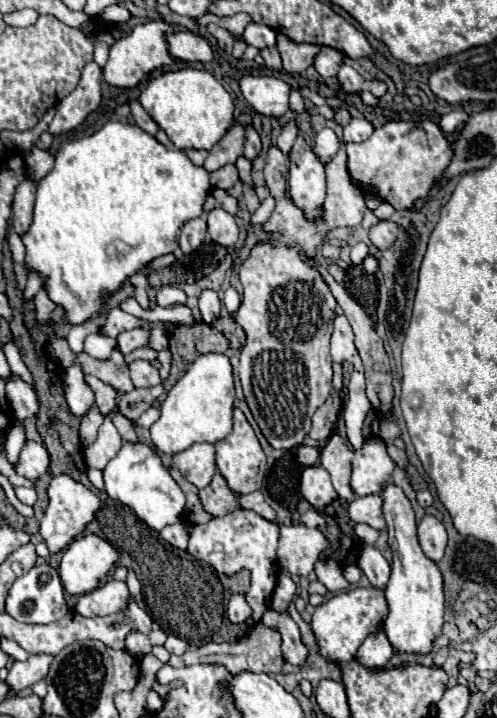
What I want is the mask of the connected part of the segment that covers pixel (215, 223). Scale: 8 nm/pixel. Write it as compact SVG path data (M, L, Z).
M223 209L209 211L207 225L209 225L209 235L213 237L215 243L219 243L223 247L231 247L237 243L239 227L237 227L233 215L229 215L227 211L223 211Z

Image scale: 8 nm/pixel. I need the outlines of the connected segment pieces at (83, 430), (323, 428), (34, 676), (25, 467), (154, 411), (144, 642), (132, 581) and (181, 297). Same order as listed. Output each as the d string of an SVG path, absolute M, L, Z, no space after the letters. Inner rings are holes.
M93 405L81 419L81 425L79 425L79 443L85 447L89 445L91 441L95 441L97 437L97 429L99 425L103 423L103 415L101 411L97 409L97 405Z
M333 363L333 393L329 401L315 413L313 417L313 429L309 433L311 439L315 441L325 441L331 437L339 409L341 409L341 389L343 389L343 373L341 365Z
M37 653L33 657L29 657L27 661L15 661L13 667L9 669L9 675L5 681L9 683L9 687L13 691L31 687L33 683L47 677L51 661L53 661L53 657L45 655L45 653Z
M27 441L25 447L21 449L19 465L15 467L15 471L21 477L37 481L41 475L45 475L49 471L49 463L51 463L51 459L49 459L45 445L37 443L37 441Z
M151 407L151 409L147 409L147 411L137 419L137 423L139 423L141 427L151 427L157 419L159 419L159 407Z
M133 633L127 637L127 651L133 655L133 657L143 657L147 653L151 653L151 643L149 643L149 637L143 635L143 633Z
M127 571L127 587L129 587L129 591L133 593L133 597L135 597L139 603L143 603L143 599L141 599L141 583L139 583L137 575L131 573L131 571Z
M176 284L163 286L157 291L157 303L163 305L163 307L173 307L173 305L179 305L179 303L185 303L185 301L187 301L185 293Z

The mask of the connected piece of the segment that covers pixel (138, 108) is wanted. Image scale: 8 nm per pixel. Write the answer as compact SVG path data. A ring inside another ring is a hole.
M131 101L131 115L133 115L133 119L135 119L135 123L143 129L143 131L147 131L149 135L155 135L157 133L157 123L151 119L151 115L143 109L143 105L139 103L139 101Z

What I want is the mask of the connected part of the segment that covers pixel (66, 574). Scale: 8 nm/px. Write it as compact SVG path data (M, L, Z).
M97 535L75 539L63 553L59 577L67 593L83 595L93 591L115 567L117 551Z

